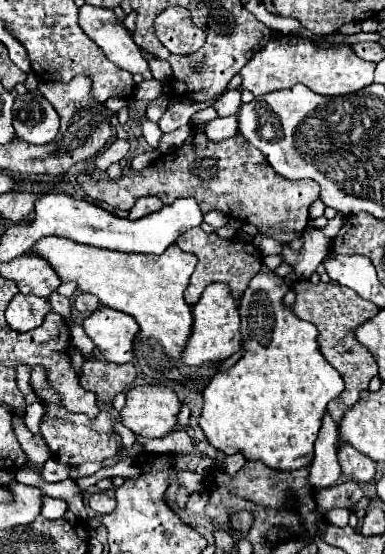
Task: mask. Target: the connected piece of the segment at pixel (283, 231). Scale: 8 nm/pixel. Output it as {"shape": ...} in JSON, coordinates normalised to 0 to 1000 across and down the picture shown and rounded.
{"shape":[[[517,226],[496,233],[496,244],[465,269],[429,276],[371,309],[335,305],[325,319],[299,327],[242,327],[226,316],[205,316],[205,330],[236,359],[278,363],[304,377],[340,377],[361,356],[382,352],[413,356],[429,370],[444,370],[465,356],[501,356],[527,384],[574,381],[590,392],[642,399],[662,406],[683,428],[704,428],[735,442],[782,424],[803,399],[803,370],[829,359],[829,330],[725,319],[725,312],[704,309],[683,276],[626,244],[548,258]]]}

